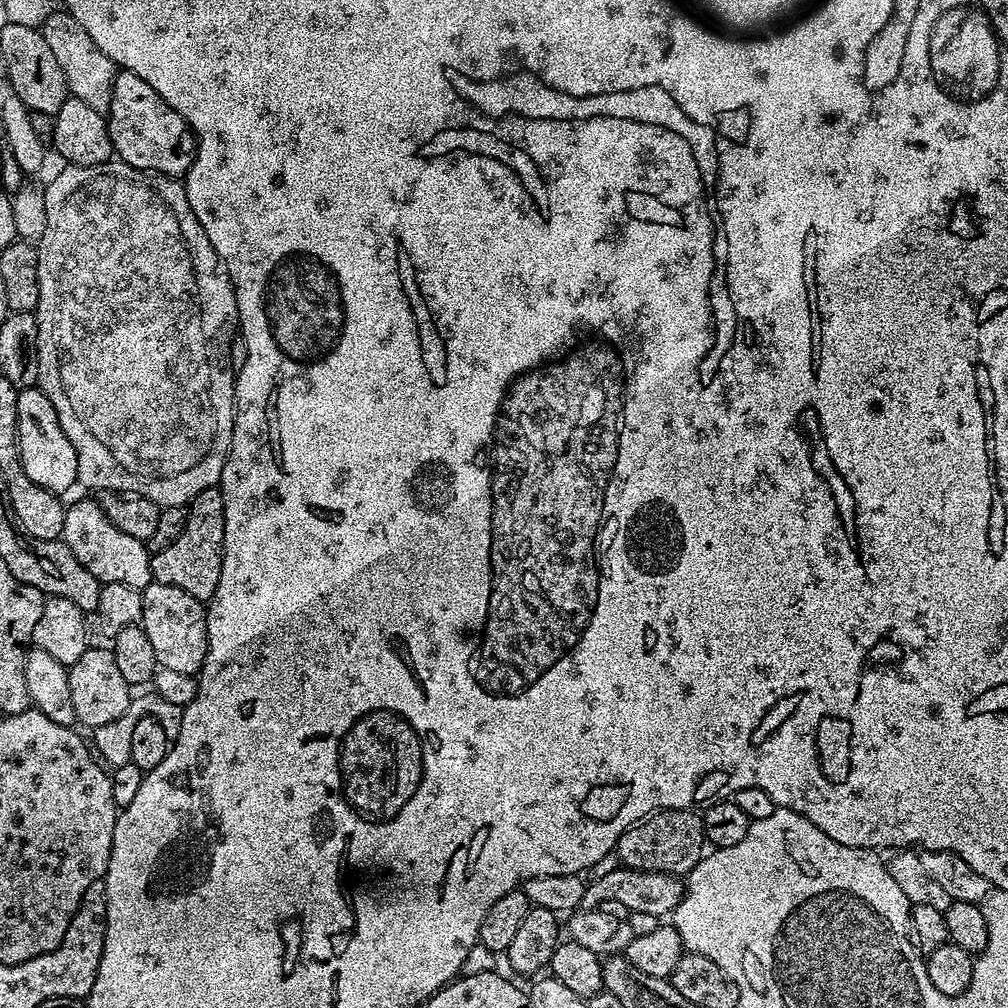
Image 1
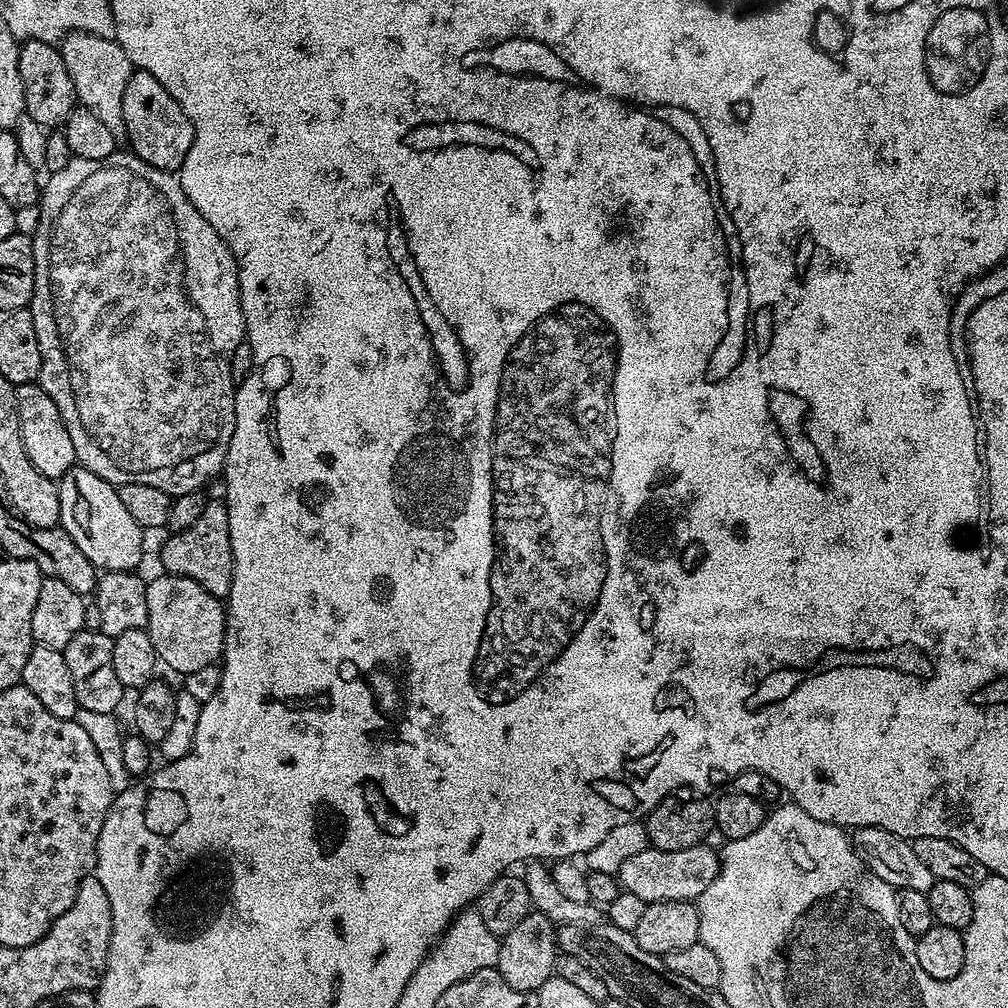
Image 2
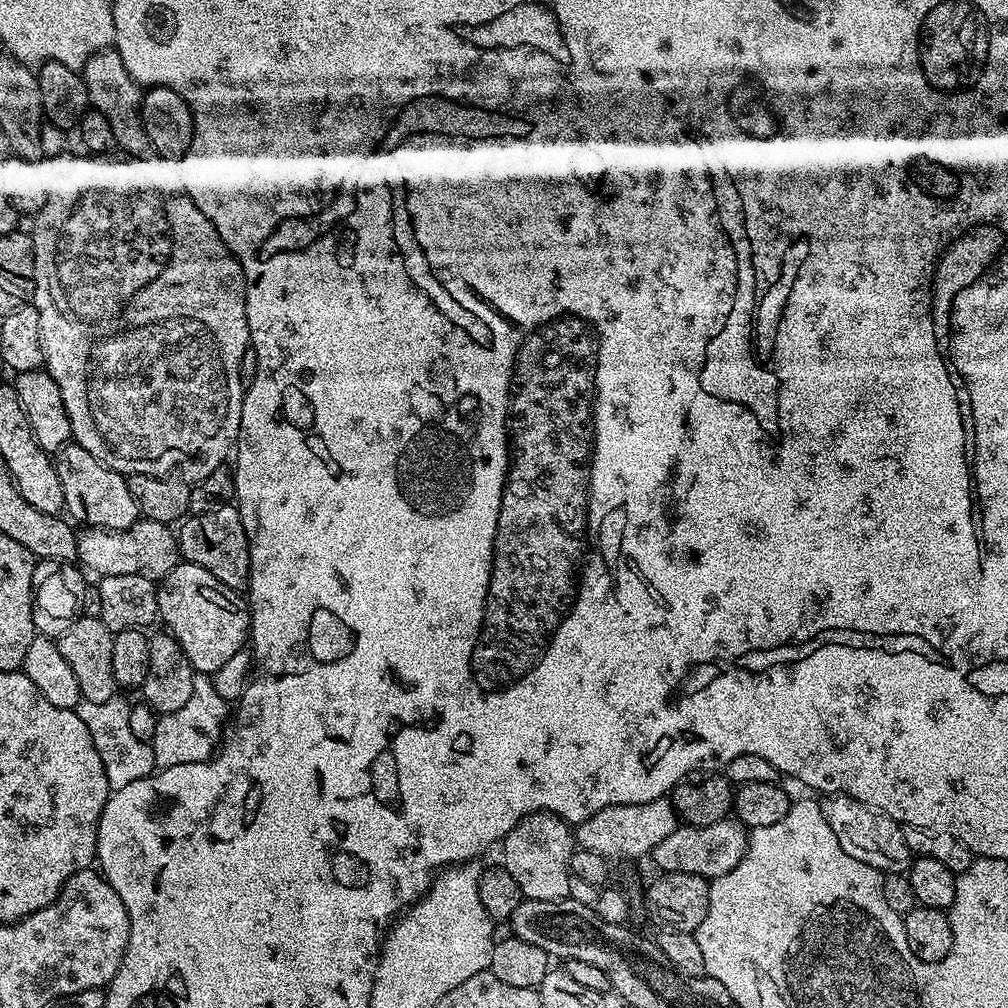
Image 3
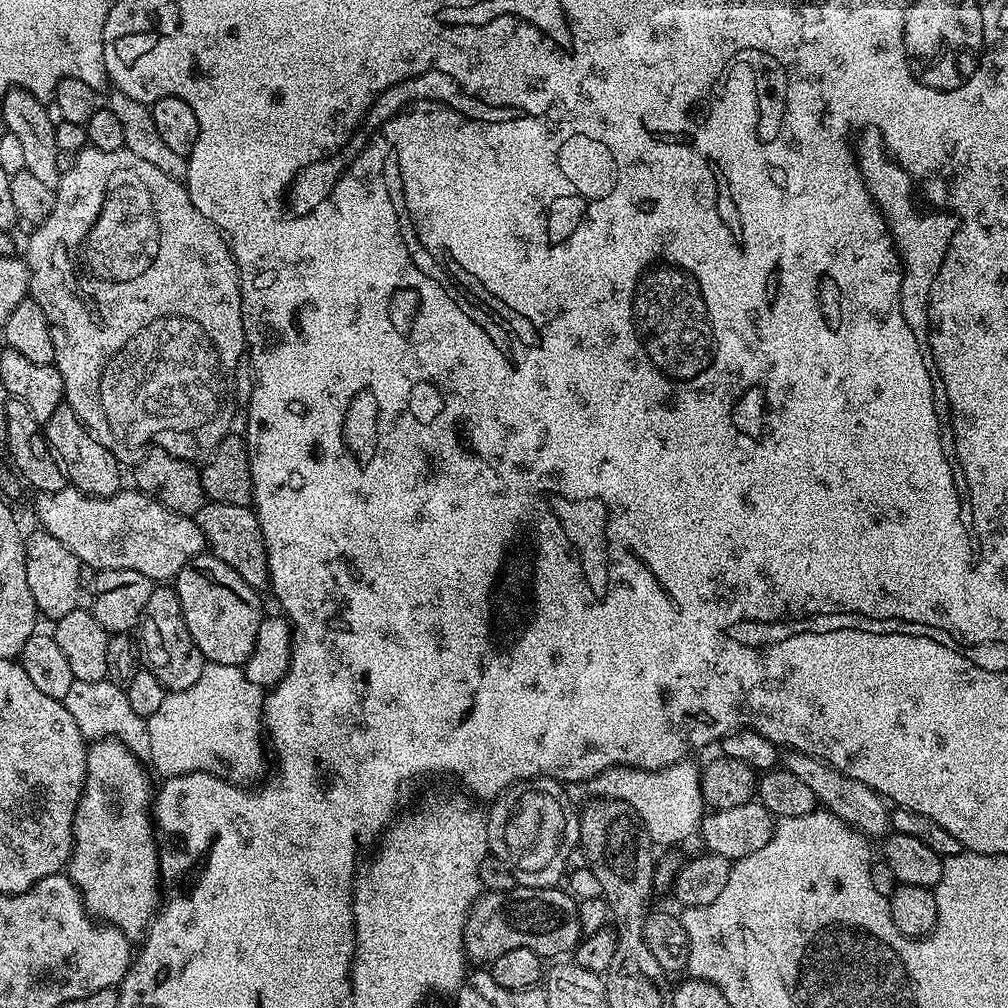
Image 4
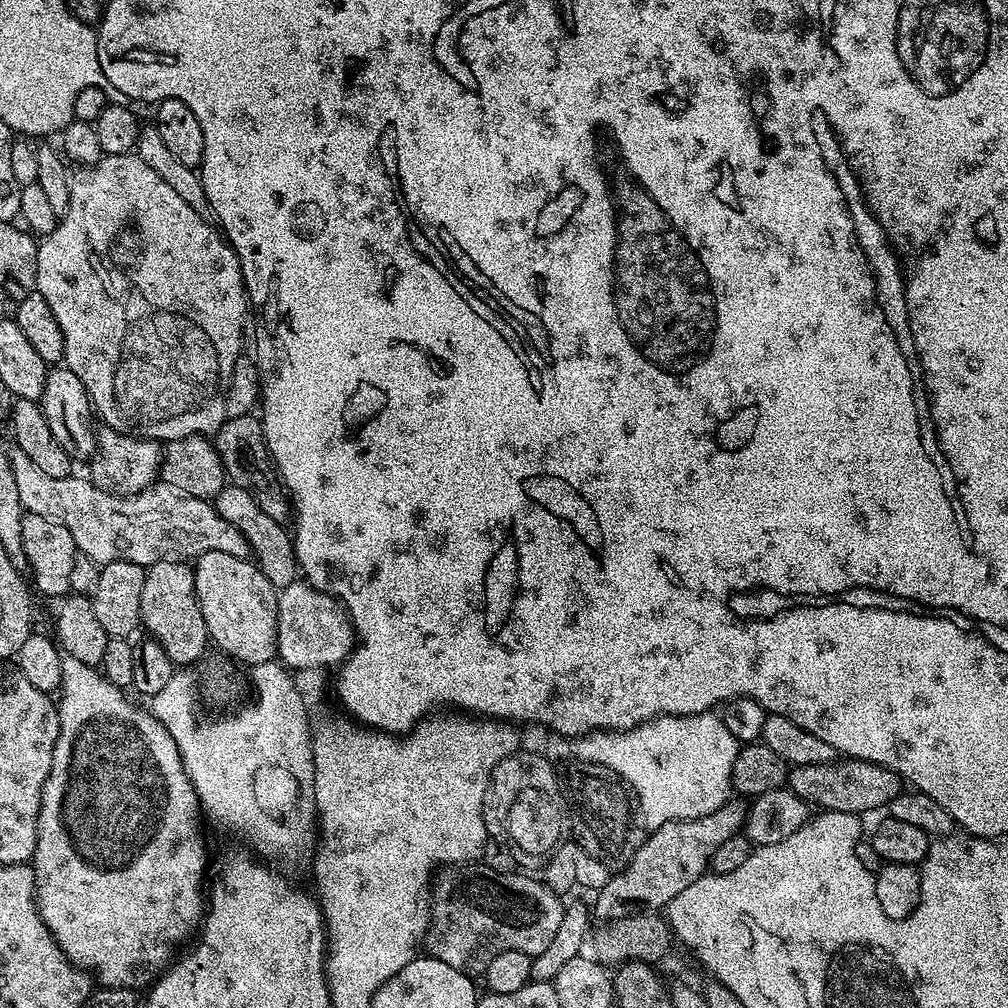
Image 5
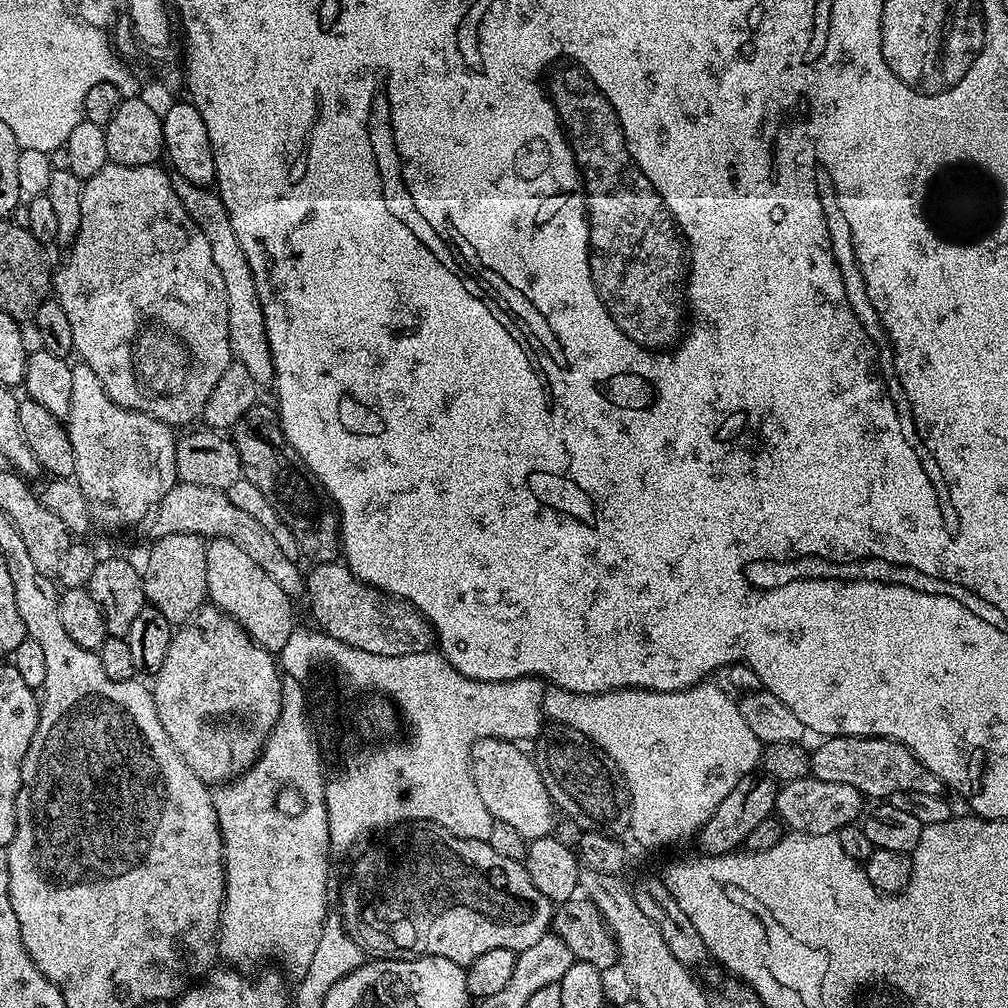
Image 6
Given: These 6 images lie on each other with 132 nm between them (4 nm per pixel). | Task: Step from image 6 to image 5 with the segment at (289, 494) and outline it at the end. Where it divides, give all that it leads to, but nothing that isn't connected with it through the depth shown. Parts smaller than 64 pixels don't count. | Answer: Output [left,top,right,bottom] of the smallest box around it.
[214,415,290,524]

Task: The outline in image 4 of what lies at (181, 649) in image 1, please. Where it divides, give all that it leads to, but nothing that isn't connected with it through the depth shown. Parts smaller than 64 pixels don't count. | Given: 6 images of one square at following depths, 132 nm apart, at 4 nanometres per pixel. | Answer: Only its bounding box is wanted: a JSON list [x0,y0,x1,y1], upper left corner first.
[174,554,265,667]

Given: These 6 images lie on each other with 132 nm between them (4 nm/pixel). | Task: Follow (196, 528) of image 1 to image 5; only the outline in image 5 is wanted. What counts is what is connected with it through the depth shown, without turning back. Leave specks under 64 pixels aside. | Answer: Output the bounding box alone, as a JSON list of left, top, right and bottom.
[214,483,298,590]

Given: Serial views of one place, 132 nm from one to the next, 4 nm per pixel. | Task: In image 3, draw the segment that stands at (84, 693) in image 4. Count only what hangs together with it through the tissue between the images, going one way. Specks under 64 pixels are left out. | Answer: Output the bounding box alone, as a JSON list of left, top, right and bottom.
[74,696,156,791]

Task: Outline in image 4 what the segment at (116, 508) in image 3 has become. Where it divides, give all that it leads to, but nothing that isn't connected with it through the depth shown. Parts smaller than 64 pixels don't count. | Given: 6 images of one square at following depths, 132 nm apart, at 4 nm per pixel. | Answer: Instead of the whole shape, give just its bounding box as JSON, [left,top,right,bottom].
[42,402,121,496]

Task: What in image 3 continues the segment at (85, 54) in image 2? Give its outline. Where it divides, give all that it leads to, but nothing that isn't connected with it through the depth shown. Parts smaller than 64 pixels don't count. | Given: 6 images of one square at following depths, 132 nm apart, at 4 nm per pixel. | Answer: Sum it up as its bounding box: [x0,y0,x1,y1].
[82,47,153,156]

